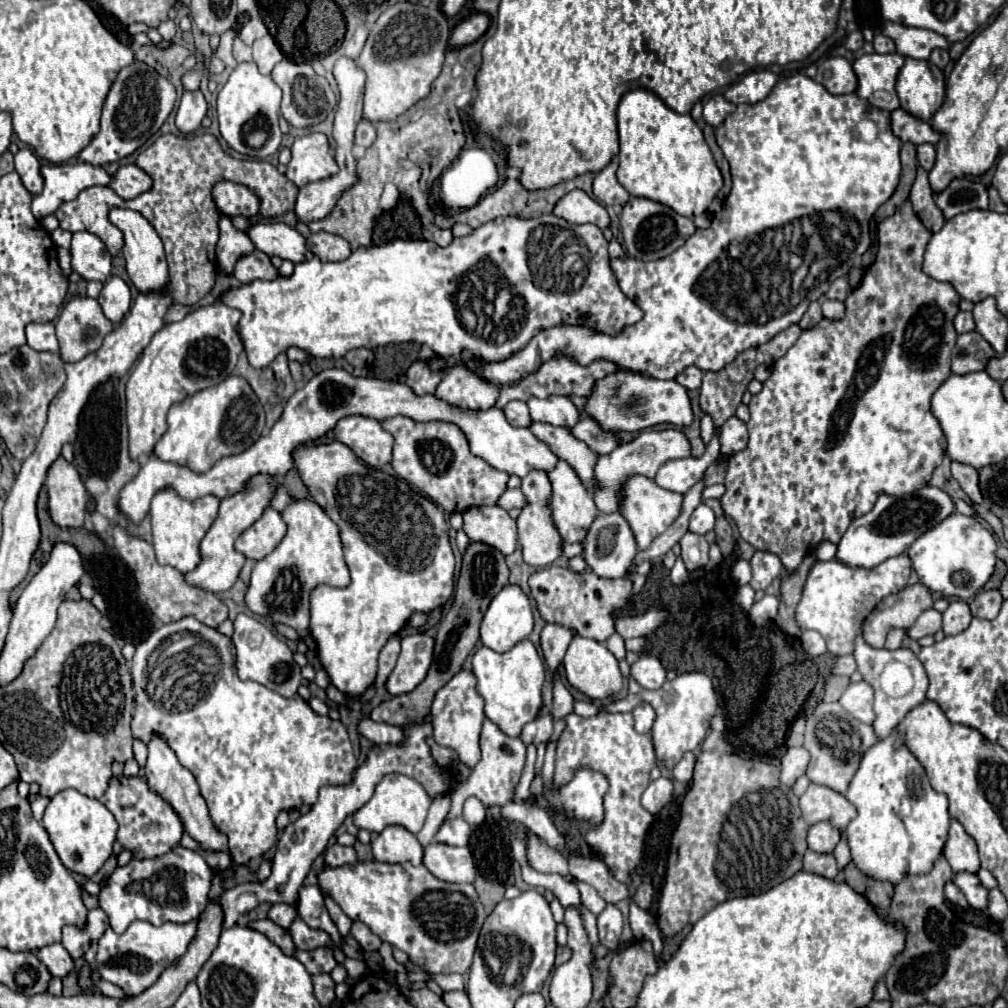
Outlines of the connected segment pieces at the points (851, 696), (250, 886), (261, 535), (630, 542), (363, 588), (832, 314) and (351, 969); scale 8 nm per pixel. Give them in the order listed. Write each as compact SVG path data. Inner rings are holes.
M865 681L851 683L845 693L841 695L839 703L847 713L851 713L855 719L863 723L873 723L875 713L873 713L873 689Z
M427 719L423 725L405 729L405 733L407 733L405 747L375 745L373 751L367 755L367 761L355 771L355 777L349 785L341 785L341 787L327 785L327 787L319 789L319 799L311 807L311 811L305 813L303 817L299 817L295 823L289 823L285 827L285 831L279 835L277 851L273 857L273 869L265 881L255 879L255 881L247 881L247 883L231 885L231 887L223 889L223 893L215 899L215 903L221 905L221 909L223 909L223 927L233 927L243 913L257 909L261 903L295 903L297 891L303 885L303 879L309 873L313 861L327 849L329 839L343 825L343 821L371 799L375 785L383 779L385 773L403 773L407 777L413 777L415 781L419 781L425 787L425 791L431 797L435 797L437 793L449 791L447 781L437 773L435 761L431 759L429 747L425 743L425 737L431 735L431 719Z
M267 507L263 517L257 519L247 531L243 531L235 543L235 547L251 559L263 559L267 557L285 537L287 525L279 511Z
M599 513L595 521L591 523L591 529L587 531L587 537L583 539L583 559L587 567L605 579L619 579L625 577L627 571L633 565L633 559L637 555L635 537L623 519L621 513Z
M341 441L333 443L307 443L295 447L293 453L295 469L299 471L303 483L307 485L311 499L331 517L339 527L345 559L351 571L351 585L345 589L319 585L311 593L311 635L317 641L317 651L321 663L337 687L347 697L361 697L375 681L377 675L377 655L381 647L393 637L415 611L431 613L441 607L453 593L453 571L455 559L449 545L449 525L445 513L431 503L419 491L413 491L405 481L369 469L361 463L355 453Z
M825 299L823 301L823 315L825 319L843 319L845 317L845 305L841 301L831 301L831 299Z
M345 957L345 961L343 961L343 967L347 969L347 975L349 975L351 979L359 979L359 977L363 977L363 975L365 975L365 971L367 971L367 965L365 965L365 961L351 959L351 957Z

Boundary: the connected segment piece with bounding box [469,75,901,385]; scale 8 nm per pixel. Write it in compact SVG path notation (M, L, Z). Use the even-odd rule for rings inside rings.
M793 75L793 77L785 77L781 79L773 91L767 95L767 99L759 101L759 103L745 103L745 105L737 105L735 113L727 115L723 125L719 125L715 129L715 139L717 139L717 145L721 147L725 159L729 161L731 165L731 177L733 177L733 187L731 187L731 193L729 197L725 199L723 203L723 213L715 213L713 217L713 225L709 229L697 229L687 241L683 247L679 247L675 253L671 253L669 257L665 259L659 259L659 261L637 261L637 259L613 259L611 261L611 267L617 275L617 281L619 281L619 287L623 289L623 293L627 297L631 297L641 309L643 309L643 319L631 327L625 327L625 331L617 337L607 337L603 333L597 333L595 329L589 329L585 325L565 325L565 327L551 327L551 329L545 329L541 331L537 337L531 339L531 343L527 345L527 349L515 353L511 359L507 361L501 361L501 363L475 363L471 361L469 367L477 369L487 381L495 383L495 385L505 385L505 383L517 383L525 373L529 371L535 371L543 361L547 361L549 357L553 357L555 353L569 353L573 355L581 365L589 365L591 361L595 359L609 359L609 361L615 361L617 365L625 367L625 369L631 369L631 371L645 371L647 375L655 377L655 379L675 379L679 373L683 373L689 365L695 365L703 371L719 371L723 369L725 365L729 365L739 353L755 347L755 345L761 345L761 343L767 343L769 339L773 339L777 333L781 333L783 329L787 329L789 325L793 323L799 323L801 317L805 315L809 303L817 301L819 297L823 297L827 293L829 287L817 287L817 285L825 285L825 283L831 283L835 281L837 277L843 277L849 273L849 269L861 259L861 255L869 249L871 245L871 237L869 237L869 221L873 217L873 213L893 195L897 183L899 183L899 175L901 175L901 163L899 163L899 149L901 149L901 141L891 133L891 119L889 119L889 111L885 109L877 109L873 107L869 101L863 101L861 97L857 97L855 93L847 93L847 95L831 95L827 93L827 89L823 85L819 85L817 81L809 79L807 75ZM863 119L871 119L877 127L879 127L879 135L873 143L865 143L865 141L859 141L853 137L853 129L857 127L859 121ZM799 209L811 209L811 213L803 213L803 217L799 217ZM823 209L835 209L835 219L827 225L827 227L809 227L809 233L801 239L793 239L793 233L795 229L801 227L801 221L803 221L803 227L807 227L807 221L817 215L817 213L823 213Z

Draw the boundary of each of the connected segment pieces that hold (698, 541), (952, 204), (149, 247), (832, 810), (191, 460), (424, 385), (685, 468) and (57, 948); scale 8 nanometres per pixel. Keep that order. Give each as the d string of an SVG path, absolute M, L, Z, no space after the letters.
M687 531L681 537L679 545L681 545L681 559L685 561L687 569L691 569L691 571L693 569L701 569L709 561L709 557L707 557L709 545L707 545L707 541L705 541L703 535Z
M967 177L955 179L949 183L945 191L935 195L937 207L943 211L945 219L951 219L957 213L965 213L971 209L987 209L987 187L983 183L975 183Z
M113 207L109 211L109 221L119 227L119 231L123 233L123 249L121 255L127 261L127 273L131 277L131 281L135 283L135 287L139 291L159 291L167 285L167 261L165 261L165 251L163 251L163 243L159 239L159 235L155 233L155 227L139 213L127 207Z
M811 783L799 799L803 819L813 825L819 821L829 821L837 829L847 827L847 823L857 815L855 807L837 791Z
M229 375L223 383L197 391L183 403L173 405L169 409L167 423L169 429L157 441L155 455L161 461L189 467L193 473L201 475L211 469L215 461L247 451L261 437L265 413L249 383L243 377Z
M419 359L415 361L409 371L407 371L407 385L419 393L419 395L425 395L425 393L435 393L441 377L443 377L443 369L439 371L433 371L427 363L427 359Z
M717 437L711 439L707 451L703 457L685 457L685 459L673 459L667 461L655 475L655 483L667 491L685 493L691 489L705 473L711 461L715 461L719 455L719 441Z
M53 943L53 945L39 949L37 957L47 965L47 969L51 971L53 977L63 979L75 971L75 959L67 953L67 949L63 949L61 943Z

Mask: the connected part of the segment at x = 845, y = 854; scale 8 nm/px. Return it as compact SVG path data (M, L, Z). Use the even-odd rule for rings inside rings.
M841 831L841 841L839 841L839 845L835 847L833 855L835 855L839 867L845 867L845 865L851 861L851 849L847 849L847 833L845 833L845 831Z

